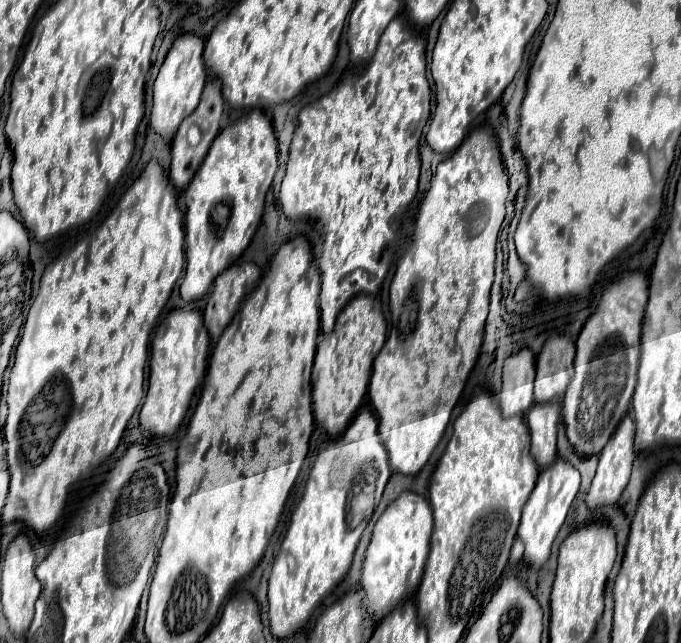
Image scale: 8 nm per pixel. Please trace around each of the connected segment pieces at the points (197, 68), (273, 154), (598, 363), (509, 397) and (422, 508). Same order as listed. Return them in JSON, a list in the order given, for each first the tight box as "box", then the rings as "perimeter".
[{"box":[150,33,206,143],"perimeter":[[[194,33],[180,35],[172,43],[172,47],[160,67],[160,73],[154,81],[154,109],[152,109],[152,117],[150,117],[150,127],[158,135],[162,135],[168,143],[172,141],[182,119],[188,117],[200,101],[200,93],[206,83],[206,65],[202,61],[202,51],[204,51],[202,37],[198,37]]]},{"box":[180,109,278,301],"perimeter":[[[254,109],[244,119],[228,125],[216,141],[212,143],[204,163],[196,171],[196,177],[186,189],[186,219],[184,219],[184,231],[186,231],[186,273],[180,285],[180,295],[186,301],[200,299],[216,275],[232,265],[232,257],[240,257],[242,251],[248,247],[256,227],[262,219],[264,209],[264,197],[272,185],[274,173],[278,169],[278,143],[274,135],[272,121],[268,115],[260,109]]]},{"box":[562,273,648,455],"perimeter":[[[626,273],[620,279],[612,281],[596,307],[596,311],[584,323],[578,341],[576,341],[576,359],[574,359],[574,377],[564,393],[562,403],[562,417],[566,423],[566,433],[572,447],[582,455],[596,455],[604,449],[610,435],[614,433],[620,419],[626,415],[634,385],[636,385],[636,371],[638,371],[638,357],[640,357],[640,323],[644,315],[644,307],[648,301],[648,281],[642,273]]]},{"box":[500,347,536,417],"perimeter":[[[526,347],[510,355],[502,367],[502,391],[500,391],[500,409],[504,417],[514,417],[526,413],[532,403],[532,383],[534,383],[536,357]]]},{"box":[362,493,432,621],"perimeter":[[[402,493],[392,501],[374,525],[372,541],[366,549],[362,569],[362,589],[366,593],[364,605],[370,609],[376,621],[388,615],[398,601],[402,601],[412,587],[418,587],[422,569],[428,557],[428,543],[432,533],[432,509],[426,497],[416,493]]]}]

